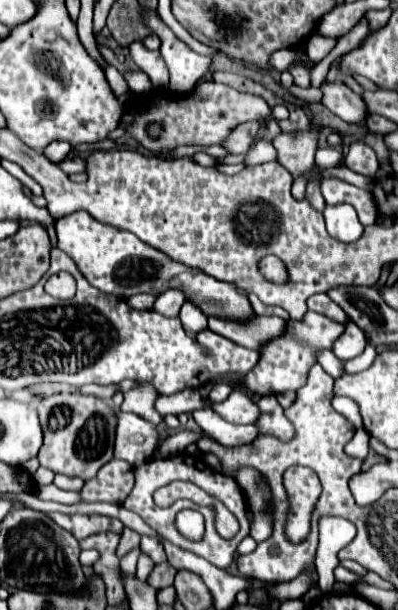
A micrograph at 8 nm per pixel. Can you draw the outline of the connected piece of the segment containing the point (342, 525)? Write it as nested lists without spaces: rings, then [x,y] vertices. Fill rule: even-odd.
[[[320,516],[318,522],[320,542],[316,550],[316,570],[318,570],[318,586],[322,592],[332,592],[336,582],[334,568],[340,564],[338,552],[356,536],[354,524],[344,518]]]

